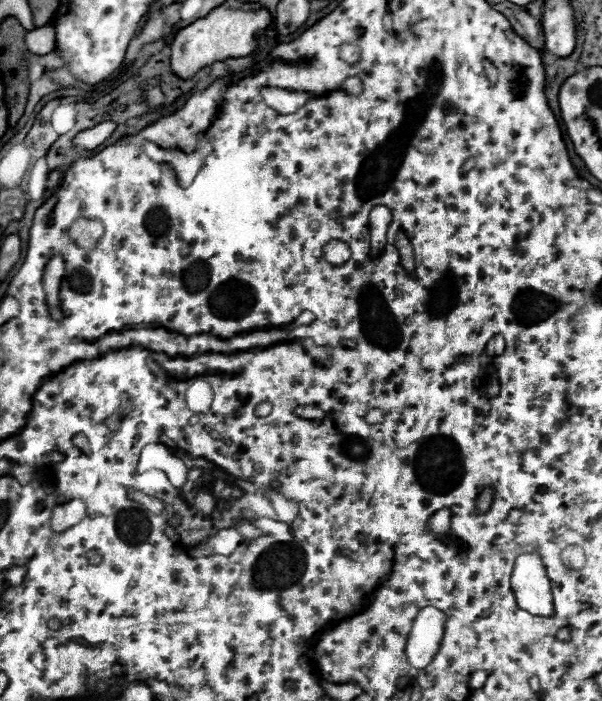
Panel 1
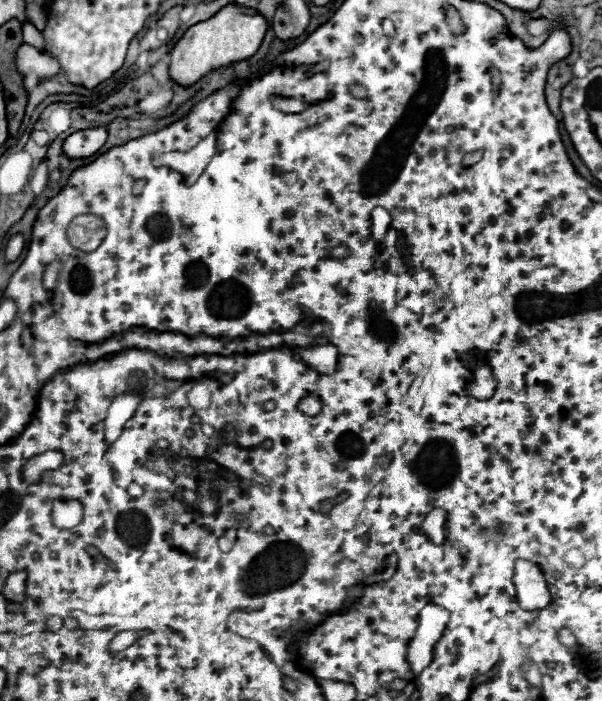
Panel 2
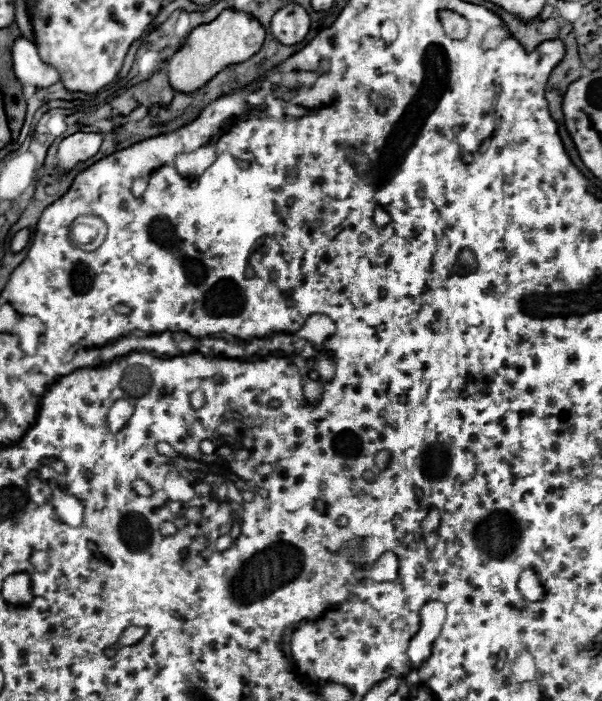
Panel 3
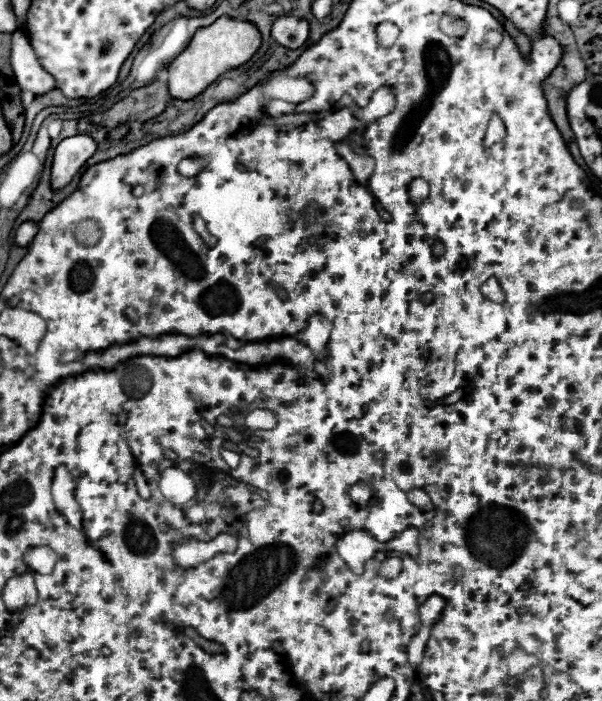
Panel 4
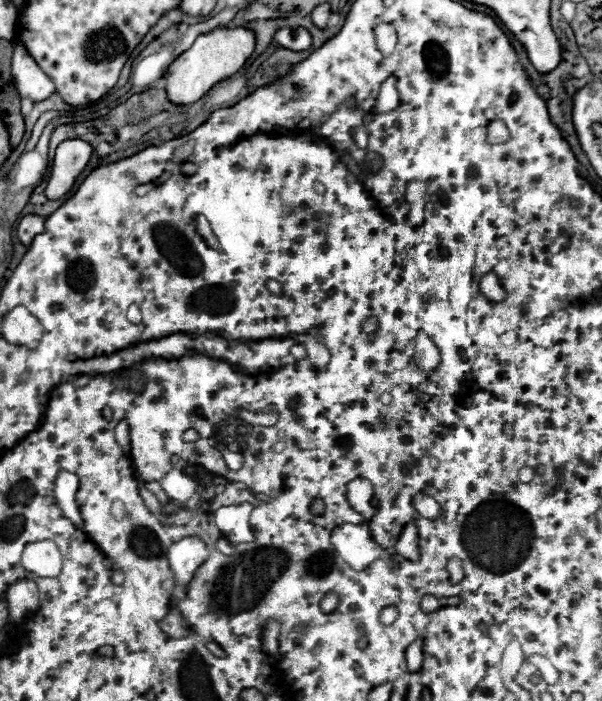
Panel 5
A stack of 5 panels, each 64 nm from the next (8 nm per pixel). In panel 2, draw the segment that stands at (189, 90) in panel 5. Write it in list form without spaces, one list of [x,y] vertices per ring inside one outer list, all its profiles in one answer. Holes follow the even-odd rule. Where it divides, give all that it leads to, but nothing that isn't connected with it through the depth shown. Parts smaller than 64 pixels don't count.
[[[228,4],[220,8],[212,18],[190,26],[182,38],[174,44],[170,56],[170,76],[182,86],[190,86],[210,70],[226,66],[230,62],[250,58],[262,44],[262,38],[268,30],[268,20],[256,10],[242,8],[238,4]]]

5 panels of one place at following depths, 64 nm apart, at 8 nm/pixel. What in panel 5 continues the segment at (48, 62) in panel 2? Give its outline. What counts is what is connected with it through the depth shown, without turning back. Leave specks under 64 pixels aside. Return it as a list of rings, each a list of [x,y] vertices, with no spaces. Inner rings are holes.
[[[12,38],[12,74],[14,74],[14,82],[18,88],[18,94],[24,98],[32,98],[34,102],[38,100],[46,100],[46,96],[54,94],[54,82],[50,80],[50,76],[46,76],[40,66],[34,62],[34,58],[28,54],[26,46],[18,40]]]

